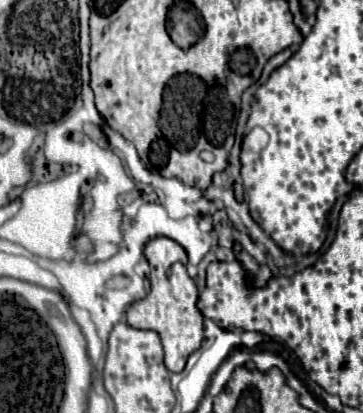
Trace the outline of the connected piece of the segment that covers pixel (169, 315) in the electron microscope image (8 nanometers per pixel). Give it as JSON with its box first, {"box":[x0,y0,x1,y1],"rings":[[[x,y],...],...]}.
{"box":[126,236,204,372],"rings":[[[156,236],[144,246],[144,256],[150,264],[150,292],[146,298],[136,300],[126,308],[126,322],[138,330],[156,330],[164,346],[166,368],[170,372],[182,372],[186,358],[200,348],[204,338],[204,316],[196,306],[198,288],[186,272],[186,250],[172,238]]]}

